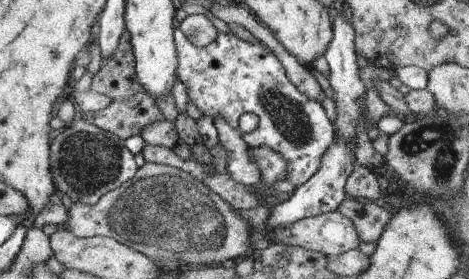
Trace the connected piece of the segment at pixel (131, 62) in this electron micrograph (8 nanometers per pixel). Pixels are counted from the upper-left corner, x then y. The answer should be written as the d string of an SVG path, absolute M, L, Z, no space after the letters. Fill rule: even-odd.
M123 31L118 49L106 61L101 61L100 71L92 78L91 90L101 93L110 100L108 107L94 114L93 124L100 129L118 135L126 140L132 135L140 135L144 127L152 125L154 121L162 121L164 115L156 105L154 97L146 93L146 89L138 83L136 77L136 61L131 45L129 31Z

